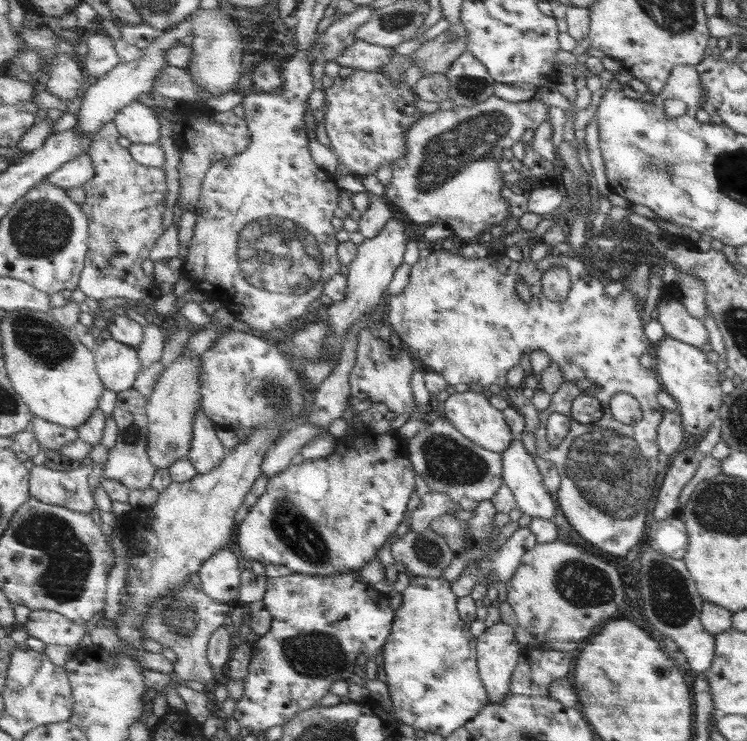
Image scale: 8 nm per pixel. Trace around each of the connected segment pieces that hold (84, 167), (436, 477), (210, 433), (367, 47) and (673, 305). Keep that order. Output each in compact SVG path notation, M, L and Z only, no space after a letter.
M88 153L67 162L58 172L49 174L46 184L55 184L62 188L83 187L96 176L95 162Z
M433 416L408 442L415 470L431 490L447 492L456 501L472 498L479 503L493 500L505 485L505 459L498 451L488 450L467 438L449 420Z
M203 406L197 415L193 449L188 458L200 473L206 474L220 466L230 450L218 438L218 432L216 432L218 426L206 416Z
M358 40L354 45L344 50L338 58L335 58L335 61L340 66L350 67L353 70L376 71L382 66L390 64L392 56L394 56L394 48L386 48L365 40Z
M677 284L670 286L667 290L666 299L659 299L656 305L658 312L658 322L668 336L675 338L678 342L690 344L701 348L708 344L708 332L704 322L692 317L684 305L682 305L680 292L677 290Z

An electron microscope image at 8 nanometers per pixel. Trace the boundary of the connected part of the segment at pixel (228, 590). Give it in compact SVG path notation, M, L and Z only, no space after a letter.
M230 547L219 550L202 566L202 589L223 603L240 604L243 581L241 560Z

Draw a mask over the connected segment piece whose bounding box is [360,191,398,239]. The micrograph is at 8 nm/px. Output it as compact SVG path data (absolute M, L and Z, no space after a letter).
M371 191L368 194L370 194L373 200L373 205L362 216L360 230L366 239L374 239L382 234L382 231L394 218L398 209L388 200L385 194L376 195Z

